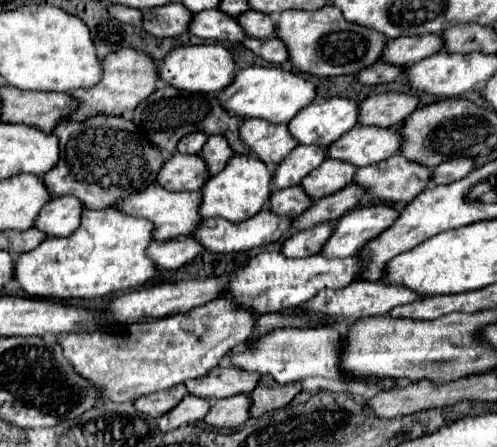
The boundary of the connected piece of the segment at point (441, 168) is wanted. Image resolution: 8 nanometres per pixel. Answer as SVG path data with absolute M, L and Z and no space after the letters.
M452 159L442 165L438 165L432 171L432 185L450 185L452 181L458 181L466 177L474 169L472 159Z

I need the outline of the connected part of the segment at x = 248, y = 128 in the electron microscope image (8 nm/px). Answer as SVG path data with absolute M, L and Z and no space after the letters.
M244 119L238 131L242 143L266 165L278 165L296 147L286 125L272 125L264 119Z

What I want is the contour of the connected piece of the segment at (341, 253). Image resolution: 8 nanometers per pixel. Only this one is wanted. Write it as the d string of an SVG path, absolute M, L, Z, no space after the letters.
M372 205L358 207L338 219L334 233L324 243L320 253L324 257L350 257L356 255L370 239L388 229L398 211L390 205Z

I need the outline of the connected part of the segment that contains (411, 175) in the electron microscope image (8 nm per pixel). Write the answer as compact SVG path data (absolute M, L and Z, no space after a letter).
M392 155L376 165L360 167L354 183L372 199L390 203L412 201L430 181L430 169L416 165L400 155Z

